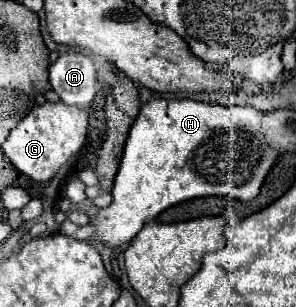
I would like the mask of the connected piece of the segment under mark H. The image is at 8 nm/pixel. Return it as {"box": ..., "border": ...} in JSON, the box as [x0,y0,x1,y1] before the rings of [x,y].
{"box":[61,98,279,246],"border":[[[189,98],[149,100],[147,104],[143,104],[135,124],[129,130],[129,138],[123,150],[123,160],[111,190],[113,194],[111,206],[101,210],[95,216],[95,220],[91,220],[85,228],[71,224],[68,219],[65,220],[61,225],[61,234],[71,236],[75,240],[95,238],[105,242],[107,246],[119,246],[135,238],[147,220],[157,218],[163,210],[179,202],[201,196],[233,196],[241,202],[251,202],[259,194],[265,176],[279,158],[277,148],[273,148],[261,132],[263,116],[265,112],[255,110],[251,106],[221,106],[221,104],[207,104]]]}

